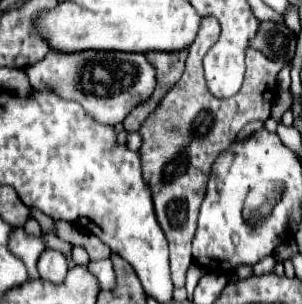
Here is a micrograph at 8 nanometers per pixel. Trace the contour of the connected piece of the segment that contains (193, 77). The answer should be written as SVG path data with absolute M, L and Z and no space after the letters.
M211 16L203 18L203 26L189 48L185 60L185 72L181 80L163 96L159 106L141 124L139 136L143 144L139 148L143 178L151 188L157 222L169 242L171 278L175 288L185 286L187 268L193 264L191 240L197 230L199 206L207 190L211 164L215 158L231 146L237 132L253 122L267 120L271 114L271 100L275 94L275 78L283 68L283 62L273 62L259 50L246 52L246 72L241 90L231 98L215 98L203 76L203 56L219 39L221 27Z

